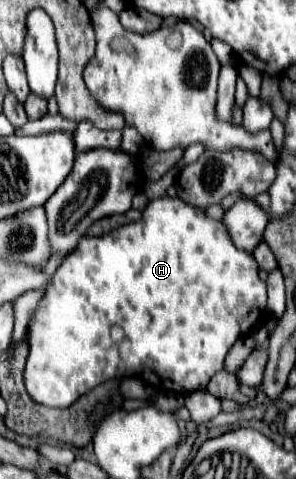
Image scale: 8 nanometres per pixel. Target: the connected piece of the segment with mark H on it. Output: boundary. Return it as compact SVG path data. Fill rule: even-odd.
M179 197L149 201L139 221L107 235L83 235L45 287L45 295L27 323L29 355L23 377L29 397L47 407L71 407L97 385L117 379L117 371L119 377L149 371L157 379L165 379L165 389L179 393L205 387L213 373L223 369L233 343L267 311L267 289L259 279L253 253L235 247L223 221L211 219L205 209L187 205ZM115 325L123 329L121 341L111 337Z

